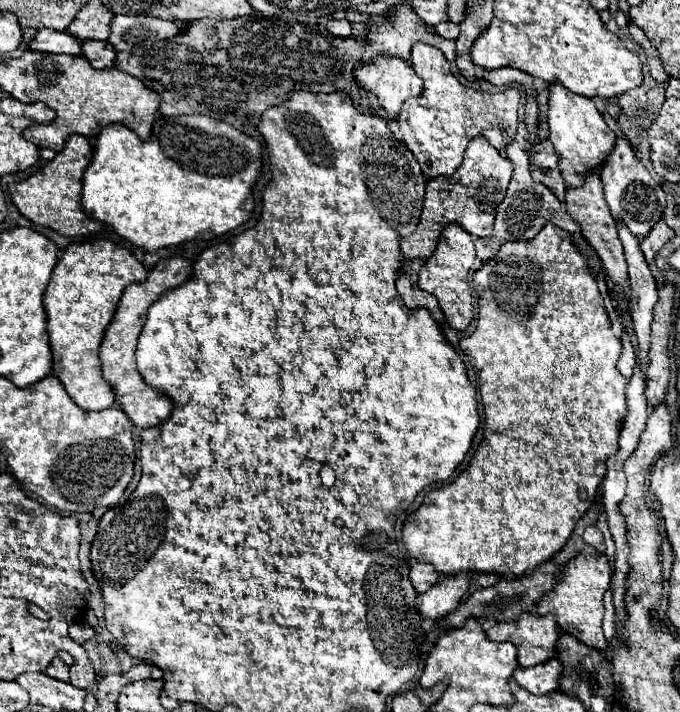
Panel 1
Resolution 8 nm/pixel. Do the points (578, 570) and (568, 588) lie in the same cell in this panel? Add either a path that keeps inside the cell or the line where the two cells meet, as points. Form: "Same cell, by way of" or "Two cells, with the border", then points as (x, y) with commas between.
Same cell, by way of (570, 590)

